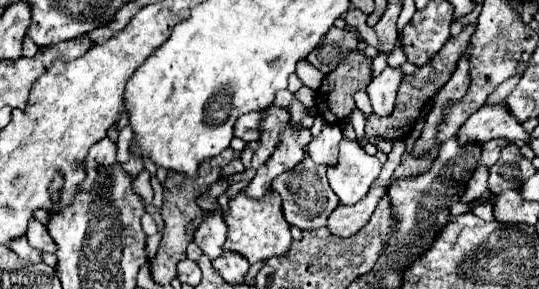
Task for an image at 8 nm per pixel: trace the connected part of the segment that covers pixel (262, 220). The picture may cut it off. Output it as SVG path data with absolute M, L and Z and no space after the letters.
M240 190L236 196L228 200L228 212L224 214L224 222L228 226L224 252L228 250L240 252L250 264L268 260L272 256L282 256L290 248L290 242L292 242L290 224L284 220L282 202L274 190L266 192L264 198L252 198L252 196L246 196L244 190Z

